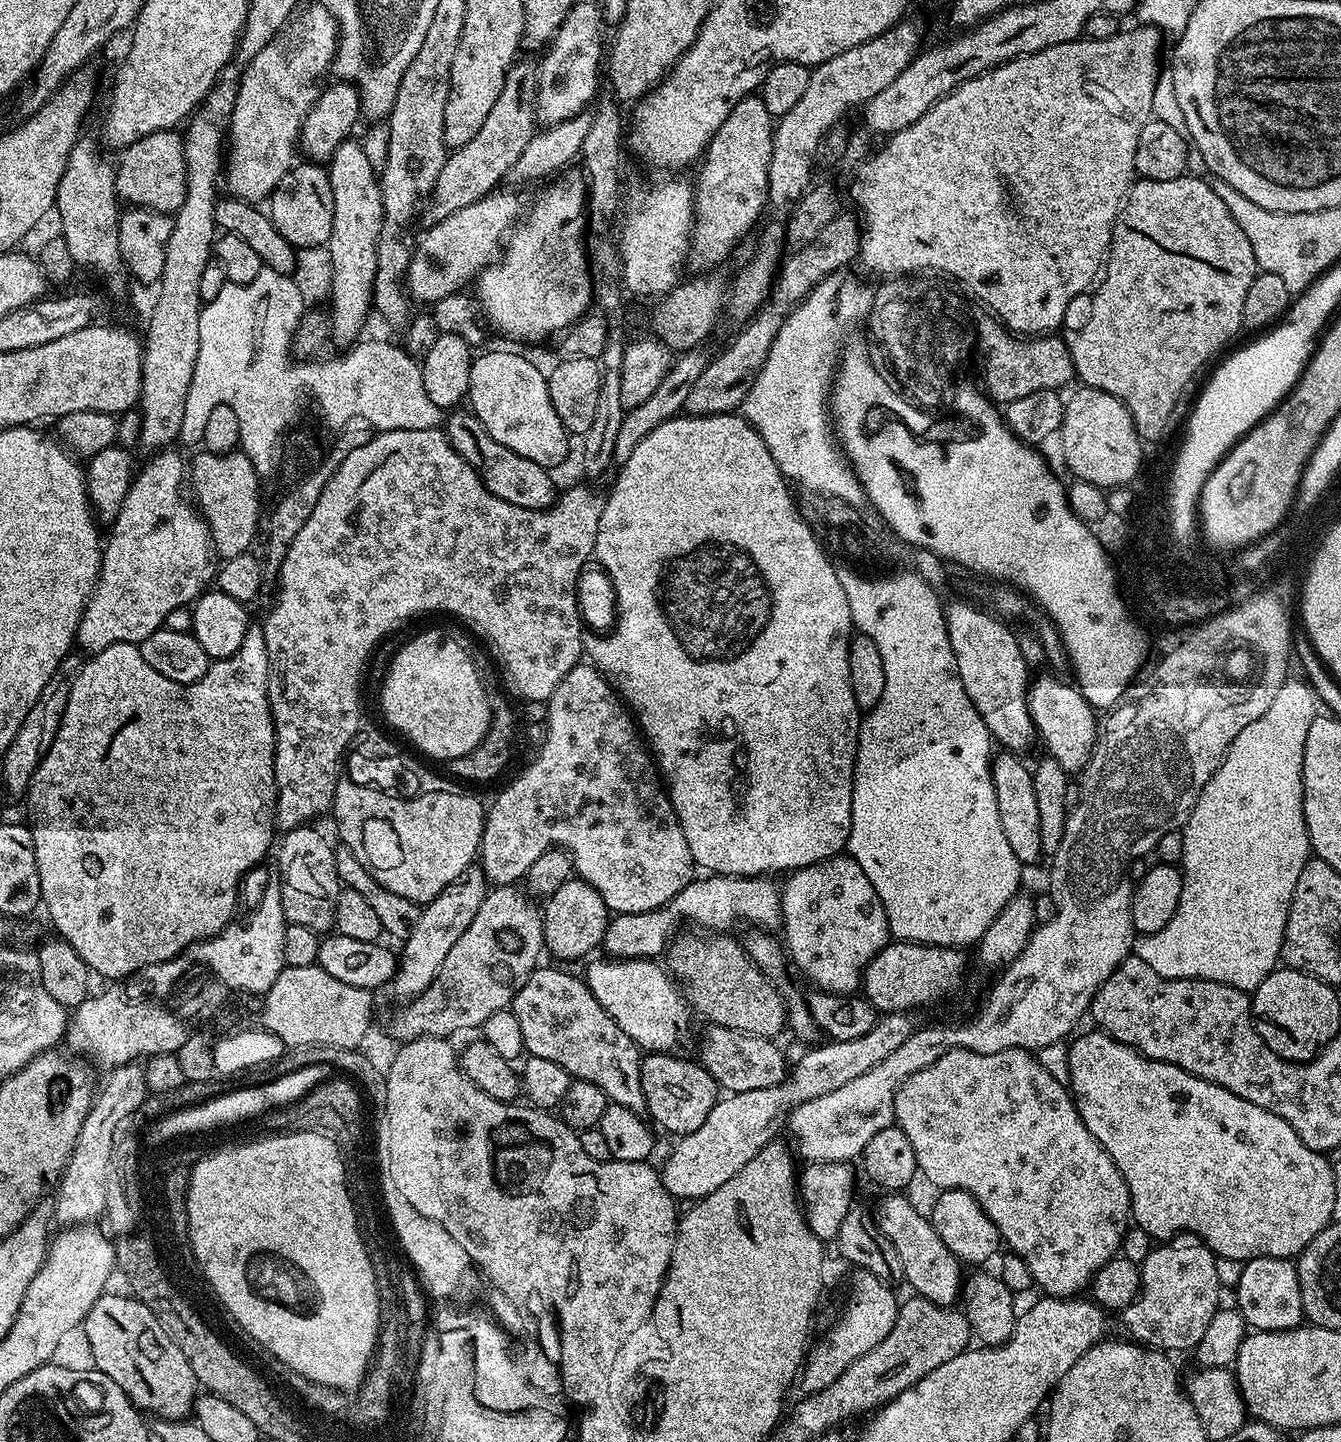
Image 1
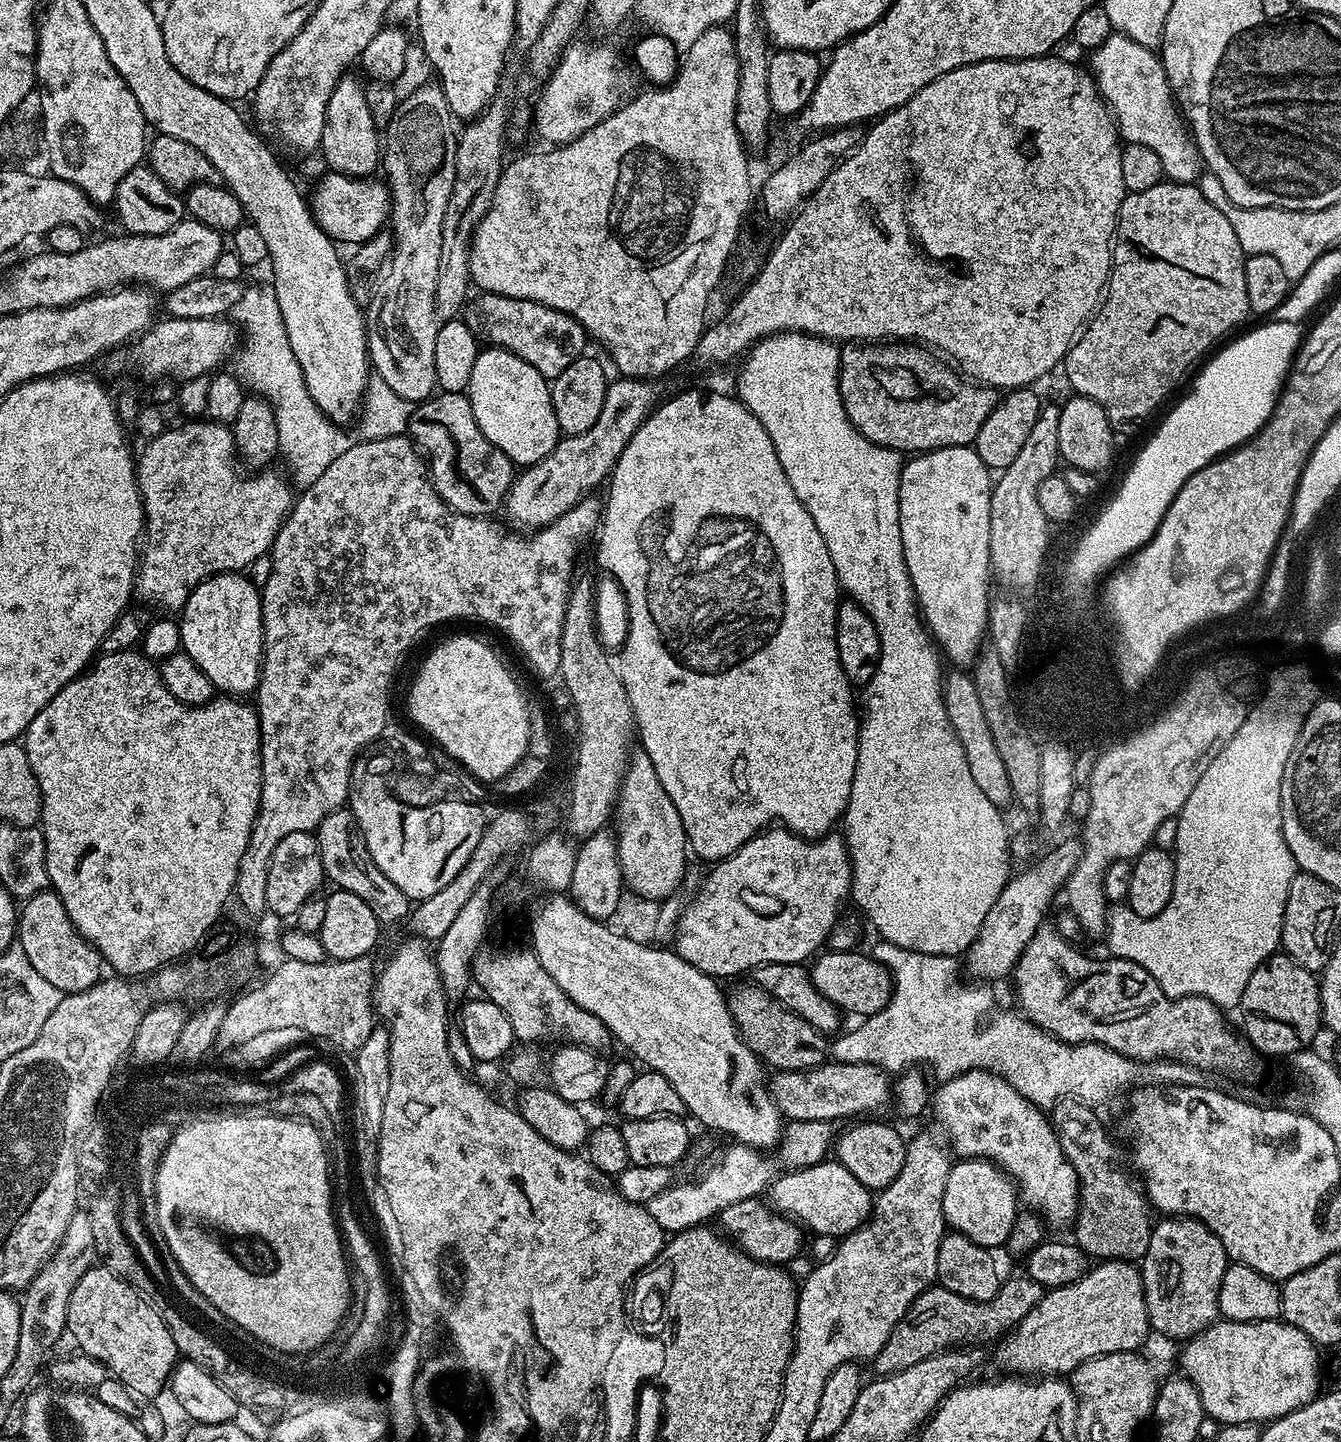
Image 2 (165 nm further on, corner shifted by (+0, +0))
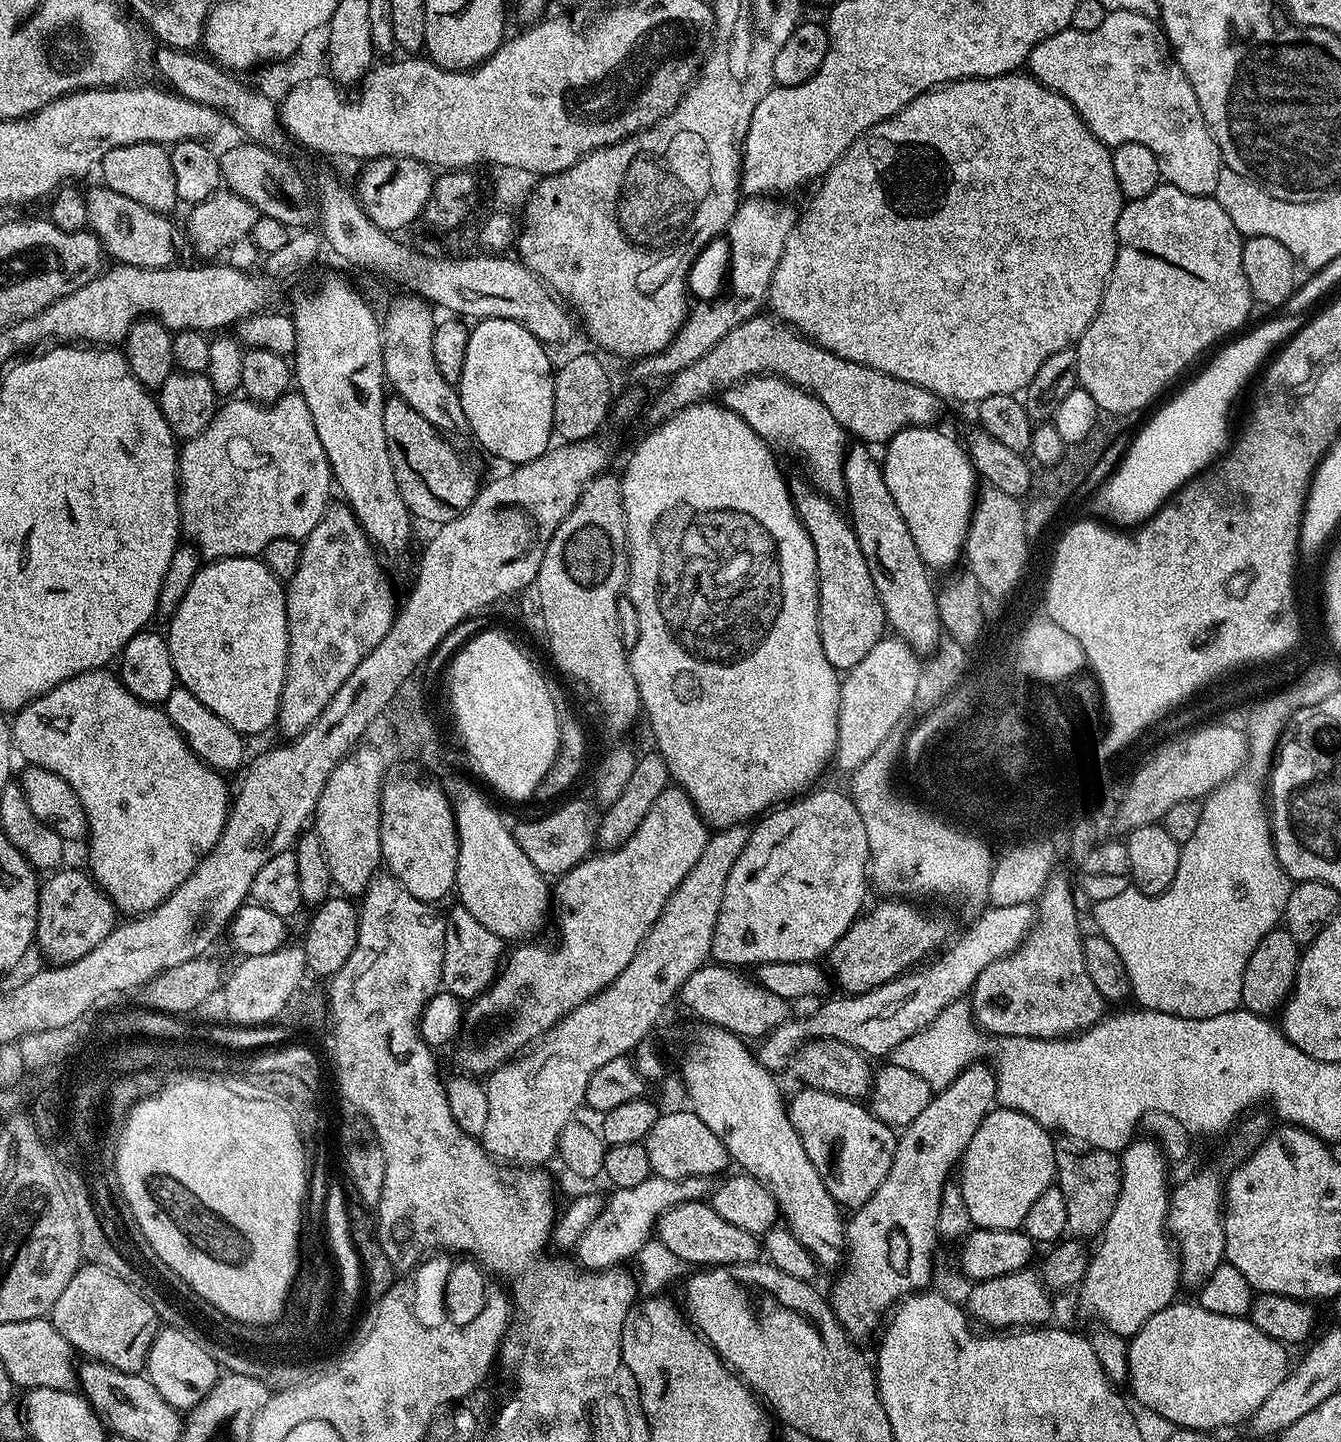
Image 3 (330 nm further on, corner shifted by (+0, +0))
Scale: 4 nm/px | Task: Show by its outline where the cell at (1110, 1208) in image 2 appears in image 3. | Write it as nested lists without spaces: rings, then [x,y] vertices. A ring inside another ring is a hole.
[[[1095,1150],[1057,1151],[1056,1180],[1066,1200],[1067,1231],[1076,1238],[1099,1237],[1103,1233],[1120,1193],[1120,1162],[1113,1153]]]

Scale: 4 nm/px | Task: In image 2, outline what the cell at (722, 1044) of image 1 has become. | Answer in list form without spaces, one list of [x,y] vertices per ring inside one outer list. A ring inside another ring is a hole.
[[[829,1061],[802,1071],[777,1071],[770,1082],[772,1099],[783,1119],[794,1121],[826,1121],[864,1114],[880,1109],[892,1098],[892,1082],[883,1068],[868,1063]]]

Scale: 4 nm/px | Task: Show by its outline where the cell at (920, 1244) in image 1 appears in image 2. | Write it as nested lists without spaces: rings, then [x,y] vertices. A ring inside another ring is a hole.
[[[825,1158],[810,1167],[777,1175],[767,1189],[766,1200],[775,1211],[792,1217],[811,1233],[838,1240],[860,1228],[870,1217],[874,1196],[839,1160]]]

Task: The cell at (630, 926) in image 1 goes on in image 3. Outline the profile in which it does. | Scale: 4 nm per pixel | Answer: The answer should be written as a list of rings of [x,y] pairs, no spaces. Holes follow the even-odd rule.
[[[819,788],[771,809],[755,821],[746,850],[738,854],[738,862],[734,862],[730,878],[726,878],[726,894],[722,894],[722,910],[712,939],[711,959],[715,963],[759,966],[770,962],[816,962],[827,957],[838,938],[861,915],[864,895],[870,889],[866,822],[862,822],[862,814],[858,814],[847,791]]]

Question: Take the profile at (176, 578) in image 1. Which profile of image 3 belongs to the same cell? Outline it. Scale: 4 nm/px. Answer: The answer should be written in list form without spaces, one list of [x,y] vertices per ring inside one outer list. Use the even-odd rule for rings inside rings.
[[[289,390],[279,396],[271,404],[259,405],[254,400],[247,398],[228,398],[217,407],[215,416],[204,428],[204,432],[196,437],[183,441],[178,452],[180,471],[178,473],[178,487],[180,490],[180,526],[183,535],[200,549],[201,557],[209,561],[219,560],[225,556],[254,556],[259,557],[264,548],[274,538],[294,538],[303,541],[304,537],[318,526],[324,517],[324,512],[330,507],[328,495],[334,492],[332,467],[326,458],[326,450],[322,450],[322,442],[318,439],[318,430],[314,430],[314,418],[310,416],[310,406],[300,397],[299,391]]]

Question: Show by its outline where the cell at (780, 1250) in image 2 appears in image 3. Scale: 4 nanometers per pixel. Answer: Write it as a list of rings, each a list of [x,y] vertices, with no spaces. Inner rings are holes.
[[[704,1200],[682,1202],[666,1210],[656,1221],[655,1239],[661,1240],[688,1266],[715,1266],[718,1264],[750,1264],[761,1255],[761,1241],[750,1230],[726,1222],[714,1214],[711,1203]]]

